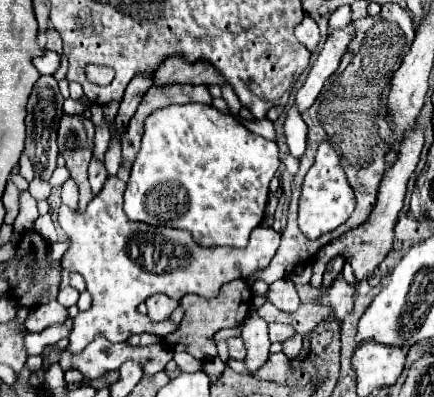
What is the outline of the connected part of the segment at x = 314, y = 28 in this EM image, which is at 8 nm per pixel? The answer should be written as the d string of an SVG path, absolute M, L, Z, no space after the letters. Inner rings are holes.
M304 17L300 25L296 25L294 29L294 35L296 39L308 49L308 51L314 51L316 45L318 45L318 39L320 39L320 31L318 31L318 25L312 17Z

